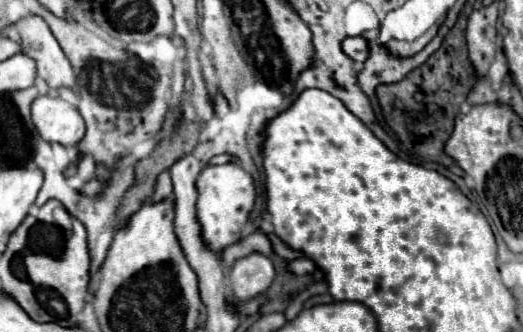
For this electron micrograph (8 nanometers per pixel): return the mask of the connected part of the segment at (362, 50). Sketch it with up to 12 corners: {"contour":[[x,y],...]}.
{"contour":[[362,36],[346,38],[342,50],[354,60],[364,62],[368,40]]}

